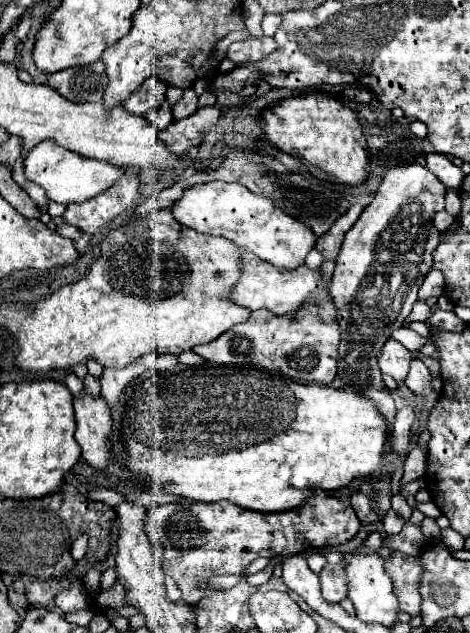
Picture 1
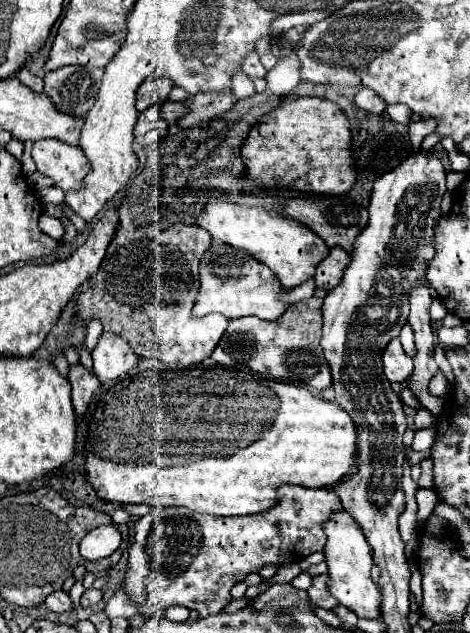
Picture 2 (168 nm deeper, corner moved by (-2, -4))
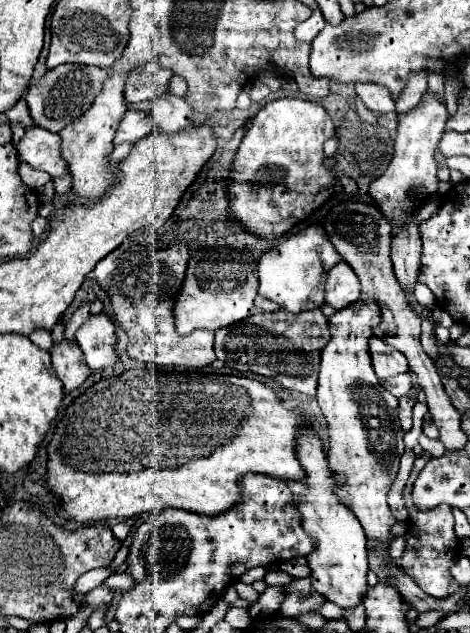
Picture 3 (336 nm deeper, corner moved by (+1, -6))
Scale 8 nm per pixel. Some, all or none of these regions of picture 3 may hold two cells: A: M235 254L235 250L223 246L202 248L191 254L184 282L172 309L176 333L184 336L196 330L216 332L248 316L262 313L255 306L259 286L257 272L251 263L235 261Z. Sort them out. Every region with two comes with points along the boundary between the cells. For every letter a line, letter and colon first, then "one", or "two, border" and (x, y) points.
A: one

